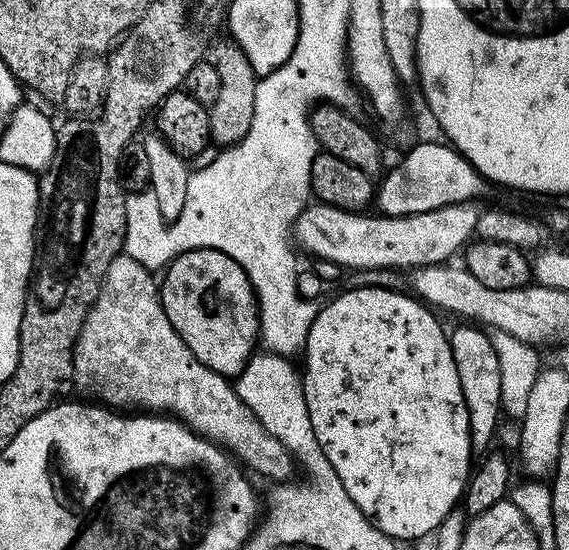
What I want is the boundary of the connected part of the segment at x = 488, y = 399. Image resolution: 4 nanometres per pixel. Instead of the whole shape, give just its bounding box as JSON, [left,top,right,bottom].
[450,324,501,454]

